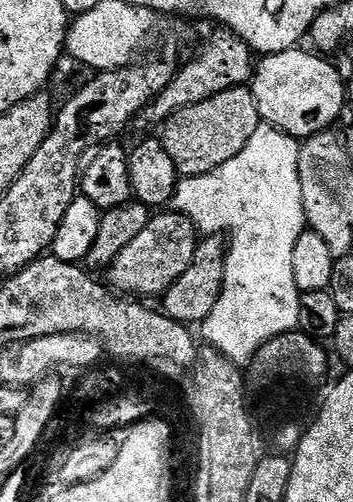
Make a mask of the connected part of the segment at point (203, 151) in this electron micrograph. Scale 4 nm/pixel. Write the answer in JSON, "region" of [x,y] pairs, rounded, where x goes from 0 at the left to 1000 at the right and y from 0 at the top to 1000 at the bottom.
{"region":[[[700,171],[654,173],[584,201],[561,201],[561,209],[527,209],[527,217],[504,217],[450,255],[453,287],[482,305],[482,321],[493,321],[501,343],[513,351],[569,349],[618,337],[618,329],[640,329],[652,313],[674,313],[686,297],[697,297],[697,281],[720,273],[720,265],[742,251],[731,225],[731,209],[720,201],[711,179]]]}

